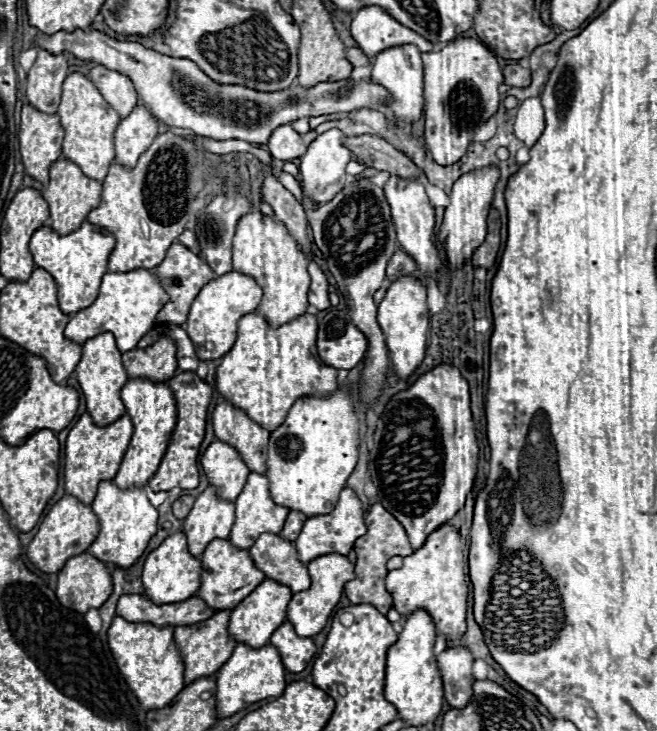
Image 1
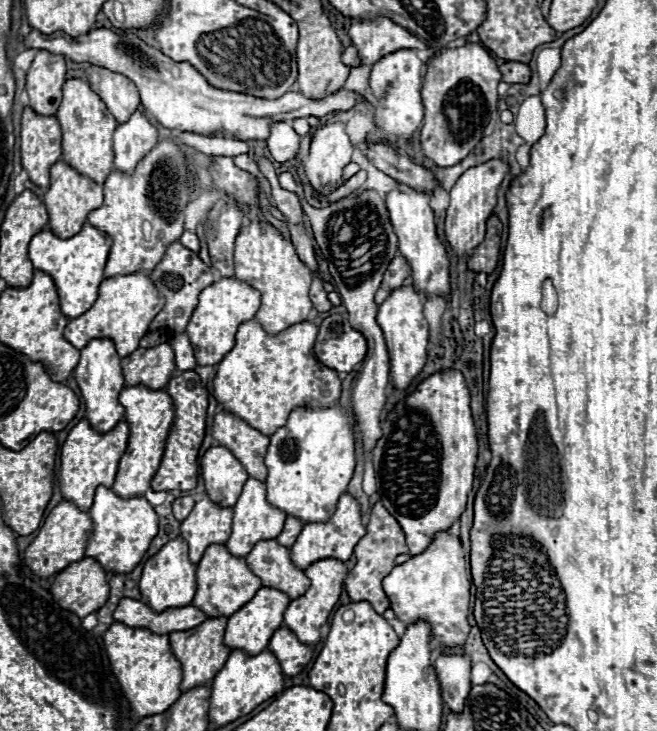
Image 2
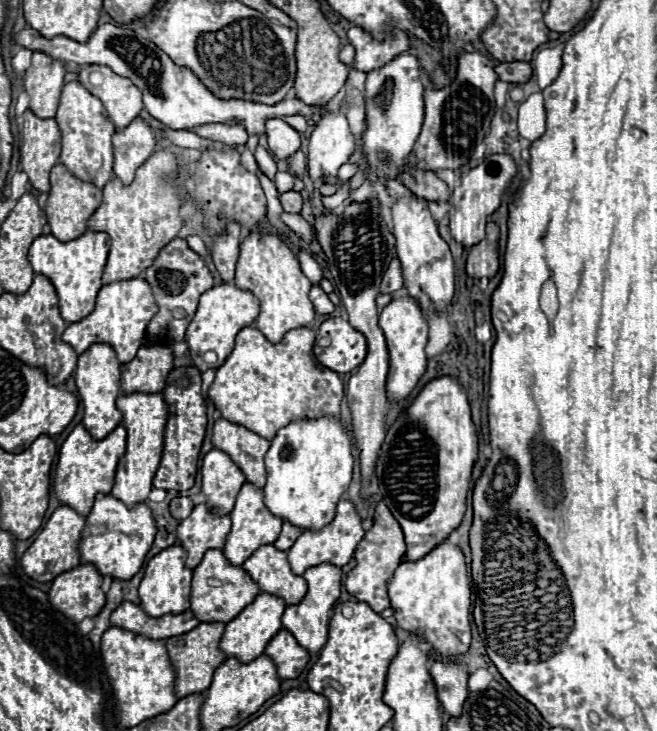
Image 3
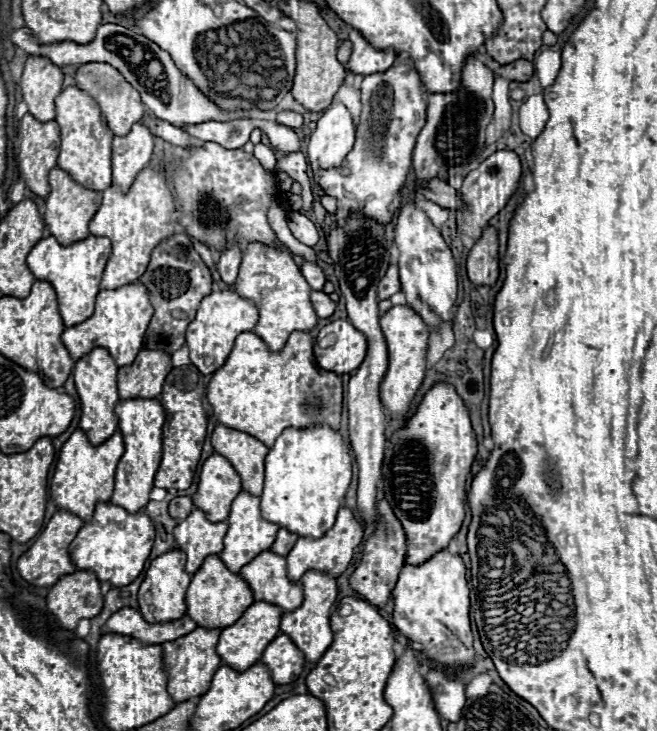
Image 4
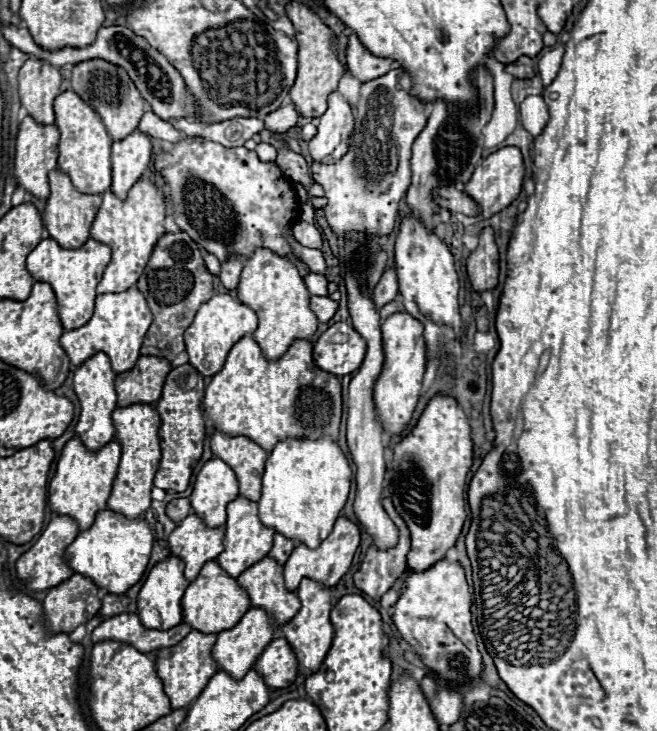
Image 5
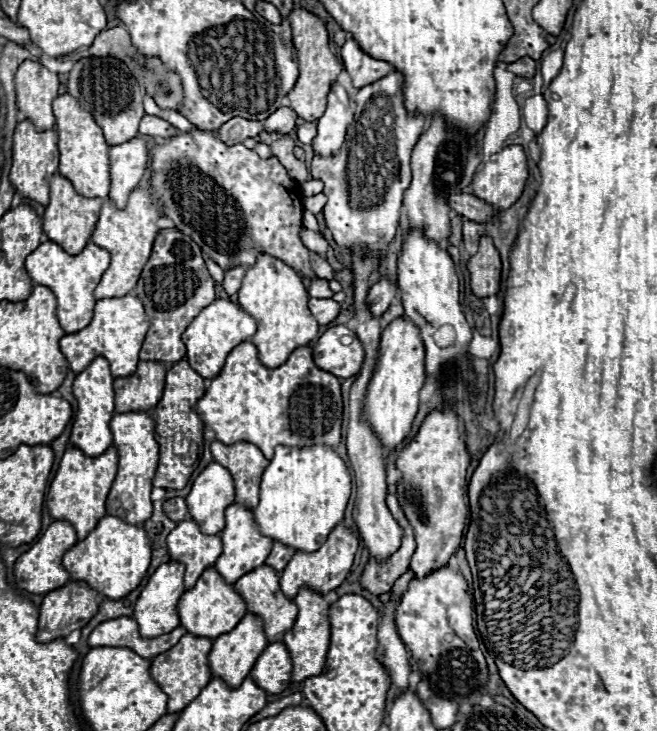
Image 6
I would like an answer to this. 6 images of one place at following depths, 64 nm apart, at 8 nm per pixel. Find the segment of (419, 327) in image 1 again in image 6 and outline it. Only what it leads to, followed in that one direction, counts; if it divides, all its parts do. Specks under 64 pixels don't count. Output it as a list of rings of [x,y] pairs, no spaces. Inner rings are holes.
[[[396,318],[382,330],[380,356],[372,380],[368,384],[364,408],[364,418],[372,424],[386,452],[396,450],[396,446],[400,446],[408,436],[412,420],[418,412],[418,392],[424,386],[424,380],[426,370],[424,370],[424,344],[420,338],[420,328],[406,318]]]

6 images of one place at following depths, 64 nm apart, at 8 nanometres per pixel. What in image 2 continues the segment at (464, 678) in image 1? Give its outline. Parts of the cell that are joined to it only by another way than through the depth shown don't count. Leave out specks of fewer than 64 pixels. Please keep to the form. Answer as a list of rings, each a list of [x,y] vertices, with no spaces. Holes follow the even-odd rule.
[[[442,654],[434,662],[442,698],[448,704],[450,710],[460,712],[464,708],[464,702],[470,694],[470,658],[466,654]]]

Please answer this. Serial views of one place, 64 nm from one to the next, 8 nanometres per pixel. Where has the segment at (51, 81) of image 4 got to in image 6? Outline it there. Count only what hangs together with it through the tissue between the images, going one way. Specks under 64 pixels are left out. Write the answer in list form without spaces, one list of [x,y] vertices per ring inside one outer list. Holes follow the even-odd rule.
[[[26,60],[20,64],[16,78],[16,102],[20,112],[36,126],[36,130],[50,130],[54,126],[52,100],[58,96],[58,74],[44,68],[40,62]]]

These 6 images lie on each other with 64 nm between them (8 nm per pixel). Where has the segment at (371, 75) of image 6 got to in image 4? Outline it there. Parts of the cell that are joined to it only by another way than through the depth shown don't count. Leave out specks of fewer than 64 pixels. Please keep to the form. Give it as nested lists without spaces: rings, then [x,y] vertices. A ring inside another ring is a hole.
[[[358,30],[350,32],[350,42],[352,42],[352,56],[348,68],[354,74],[368,76],[380,70],[388,70],[388,66],[392,66],[398,58],[398,52],[392,48],[378,50],[372,44],[368,44],[368,40]]]

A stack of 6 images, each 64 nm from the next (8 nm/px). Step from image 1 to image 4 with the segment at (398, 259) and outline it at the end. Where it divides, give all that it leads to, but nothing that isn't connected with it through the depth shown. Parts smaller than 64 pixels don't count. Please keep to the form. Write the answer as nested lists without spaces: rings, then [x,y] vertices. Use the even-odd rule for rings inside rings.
[[[390,264],[386,276],[380,280],[378,284],[378,298],[384,300],[384,298],[390,298],[392,294],[400,292],[400,276],[398,276],[398,266],[396,264]]]

